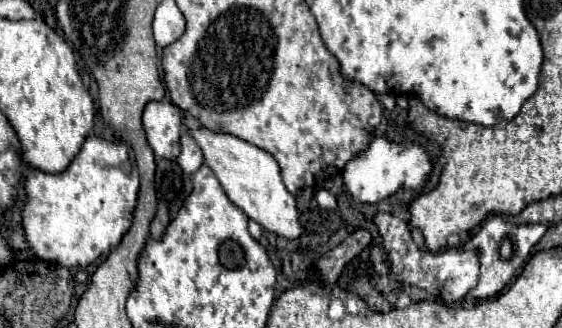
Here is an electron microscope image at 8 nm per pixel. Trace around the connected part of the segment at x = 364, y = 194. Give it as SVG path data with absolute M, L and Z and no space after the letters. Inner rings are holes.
M375 137L363 151L359 151L345 165L343 179L345 179L347 191L355 201L379 203L383 199L389 199L399 189L409 189L419 193L427 185L431 171L433 171L431 157L427 155L421 143L415 143L415 141L393 143L385 137Z

